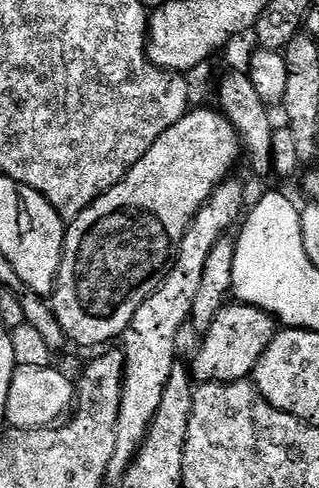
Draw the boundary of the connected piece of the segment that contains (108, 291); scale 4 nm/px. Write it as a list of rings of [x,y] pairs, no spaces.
[[[214,107],[211,109],[191,108],[175,125],[168,127],[168,131],[164,131],[164,135],[160,135],[160,139],[156,139],[156,143],[152,143],[152,147],[148,147],[148,155],[144,155],[144,159],[140,159],[140,163],[136,163],[136,167],[132,167],[132,171],[128,171],[125,179],[116,183],[116,187],[112,187],[103,197],[92,202],[79,217],[69,222],[62,252],[62,266],[58,272],[58,282],[52,298],[54,314],[56,319],[60,319],[60,327],[66,332],[67,342],[74,344],[75,341],[78,345],[103,344],[102,346],[105,346],[110,343],[105,343],[105,341],[110,341],[113,337],[114,340],[121,338],[122,334],[126,332],[128,323],[132,323],[132,315],[136,315],[136,311],[140,311],[140,303],[144,303],[144,299],[148,299],[148,295],[152,295],[160,282],[165,279],[167,271],[174,263],[178,244],[184,239],[192,219],[200,211],[200,207],[204,207],[204,203],[210,198],[212,191],[216,191],[219,183],[227,180],[233,174],[230,172],[233,171],[234,164],[240,161],[243,153],[242,142],[238,140],[238,132],[234,130],[232,122],[225,114]]]

